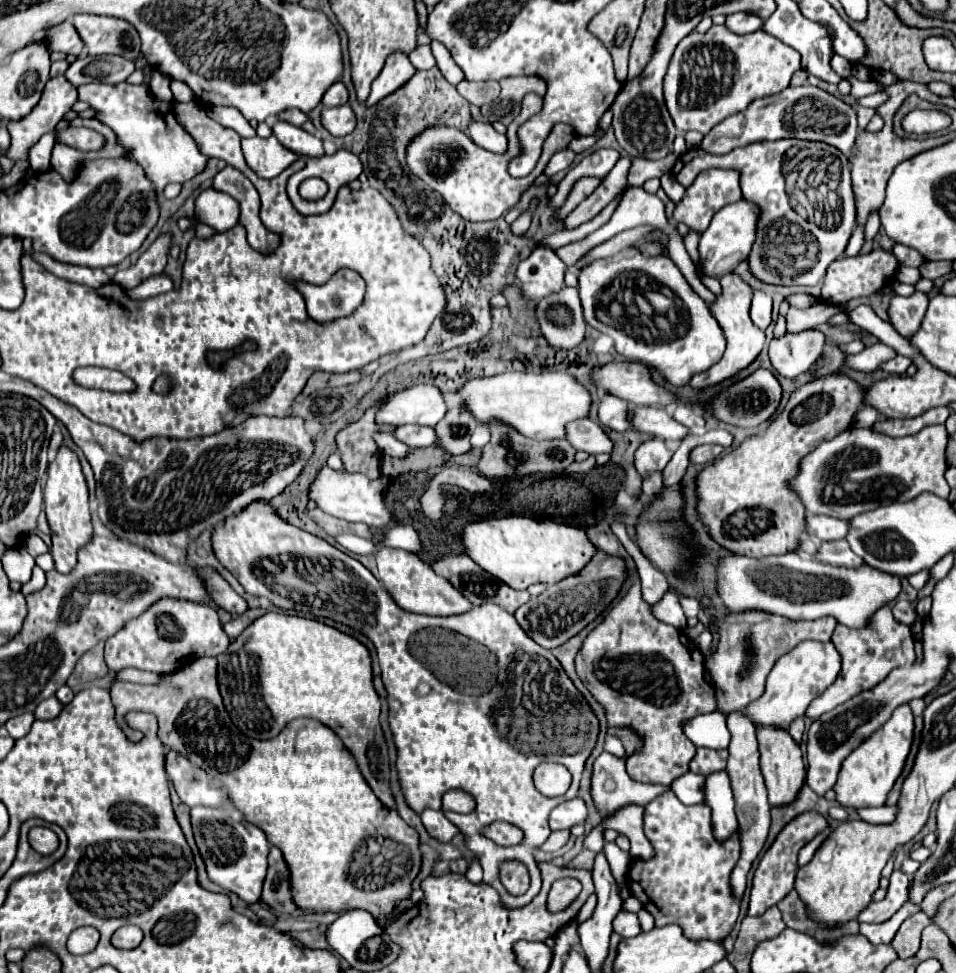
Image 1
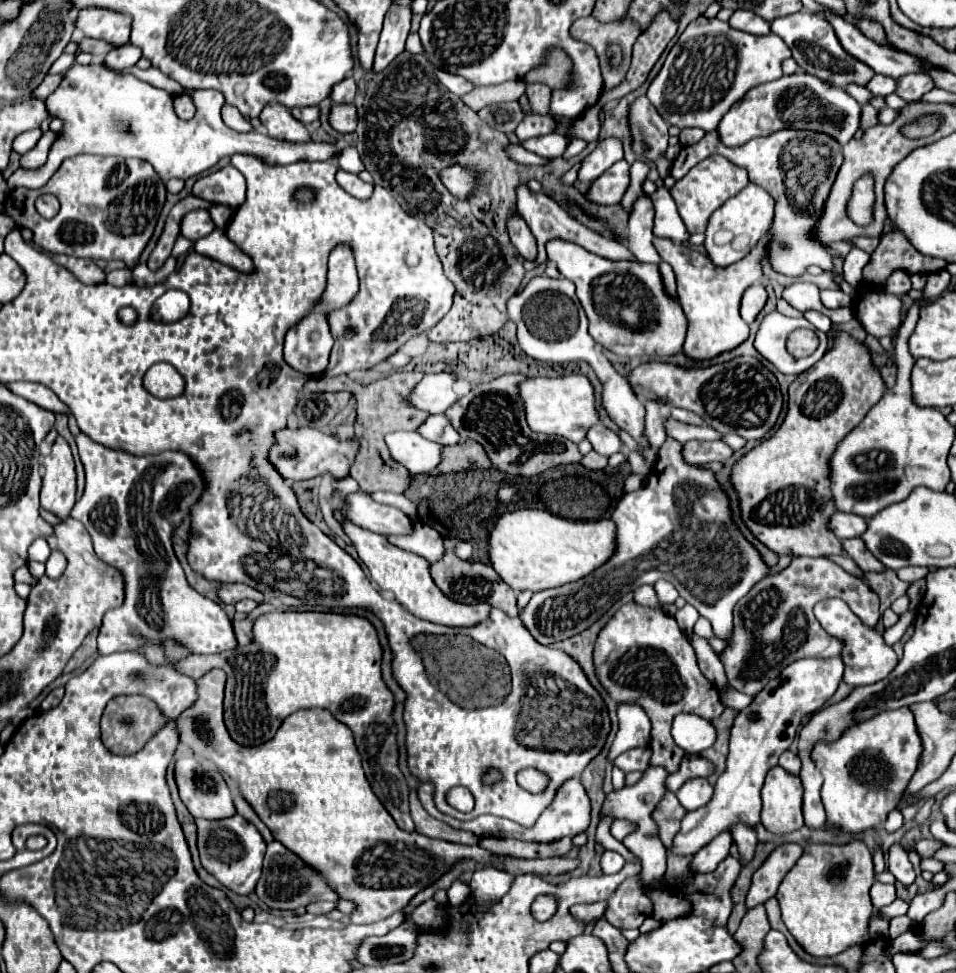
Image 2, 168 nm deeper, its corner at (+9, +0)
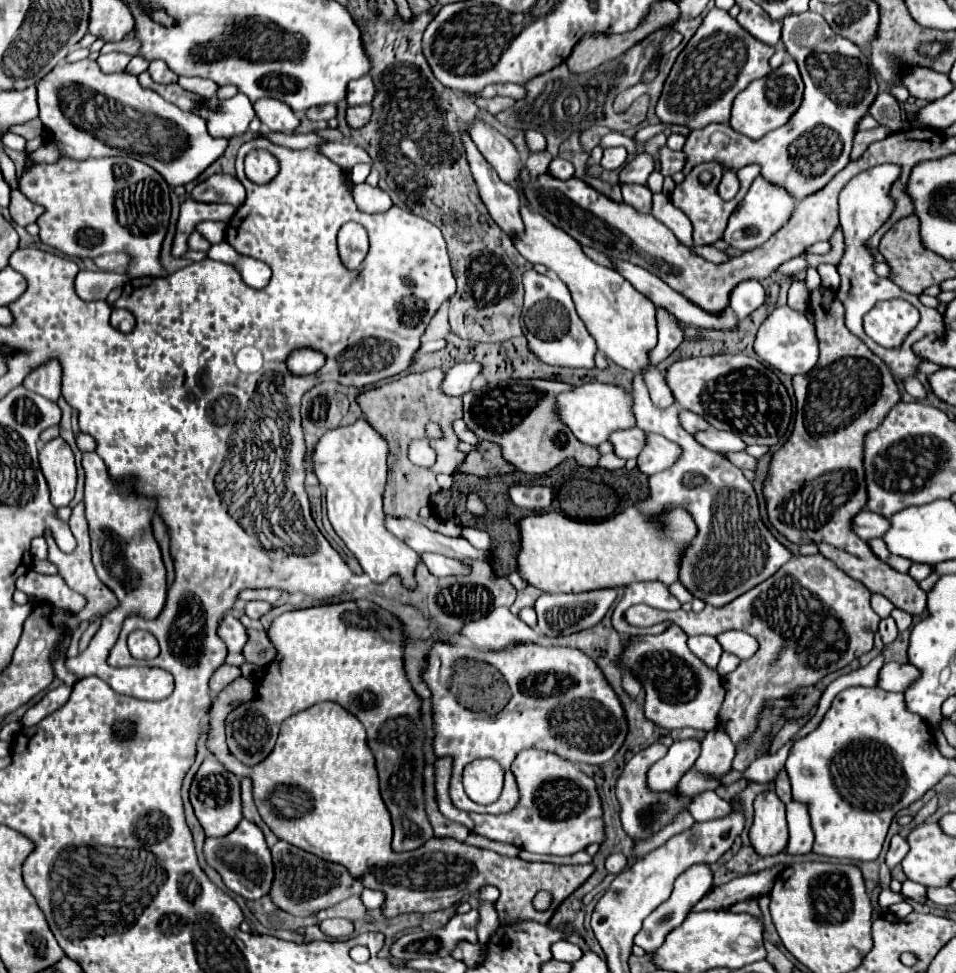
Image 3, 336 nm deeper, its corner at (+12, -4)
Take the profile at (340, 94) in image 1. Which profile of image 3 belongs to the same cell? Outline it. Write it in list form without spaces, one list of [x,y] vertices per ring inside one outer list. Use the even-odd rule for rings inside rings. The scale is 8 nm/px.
[[[366,75],[366,77],[360,77],[352,83],[348,83],[348,91],[346,91],[346,103],[348,105],[366,105],[372,101],[374,97],[374,83],[372,79]]]

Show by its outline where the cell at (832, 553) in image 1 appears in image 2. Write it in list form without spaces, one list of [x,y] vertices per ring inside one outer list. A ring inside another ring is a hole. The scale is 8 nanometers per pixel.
[[[855,537],[855,539],[845,539],[843,541],[843,549],[847,551],[847,555],[863,569],[863,571],[885,571],[887,567],[883,563],[879,563],[879,559],[867,549],[865,541]]]

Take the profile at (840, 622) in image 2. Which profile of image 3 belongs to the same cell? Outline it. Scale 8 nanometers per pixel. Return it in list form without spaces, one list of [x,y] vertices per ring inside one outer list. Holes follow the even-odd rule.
[[[884,663],[878,673],[878,687],[884,691],[904,691],[918,677],[918,669],[902,663]]]

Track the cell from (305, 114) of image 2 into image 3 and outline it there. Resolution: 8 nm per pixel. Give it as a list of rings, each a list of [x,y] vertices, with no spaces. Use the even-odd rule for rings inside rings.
[[[324,105],[324,107],[312,107],[306,111],[306,117],[310,121],[328,121],[336,117],[336,105]]]

